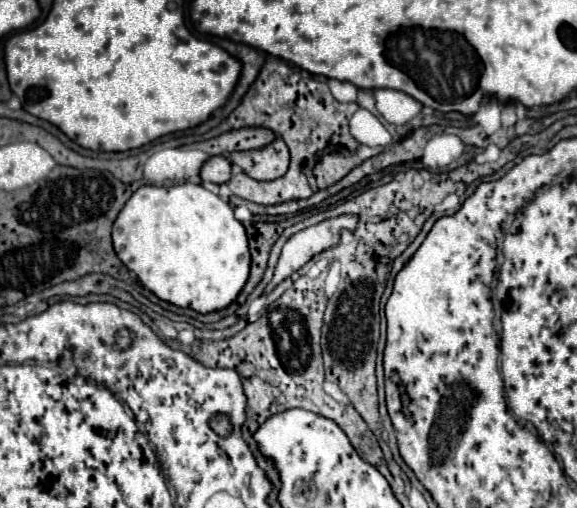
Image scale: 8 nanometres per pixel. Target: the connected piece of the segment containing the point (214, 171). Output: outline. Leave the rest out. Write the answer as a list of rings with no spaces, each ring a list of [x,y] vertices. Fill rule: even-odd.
[[[211,156],[201,168],[201,180],[223,184],[231,178],[231,162],[225,156]]]

